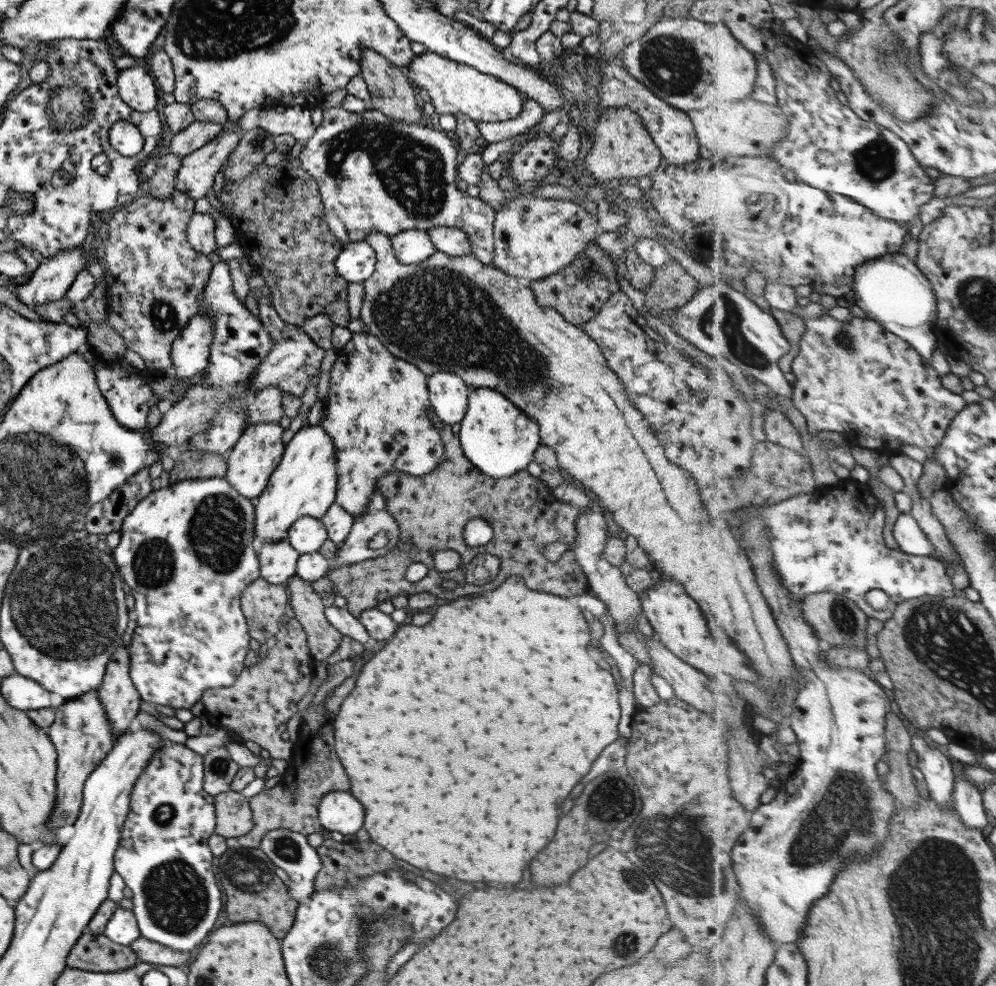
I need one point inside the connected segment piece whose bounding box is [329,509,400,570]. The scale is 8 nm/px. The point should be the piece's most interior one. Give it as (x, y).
(373, 534)

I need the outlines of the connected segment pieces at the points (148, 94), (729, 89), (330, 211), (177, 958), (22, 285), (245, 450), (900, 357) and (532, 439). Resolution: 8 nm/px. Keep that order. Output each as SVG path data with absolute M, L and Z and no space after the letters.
M141 63L121 70L117 78L120 98L132 110L150 112L158 104L158 88L155 78Z
M692 16L687 18L670 18L665 17L656 21L640 38L631 41L627 47L624 47L621 55L625 69L636 79L640 80L642 84L646 85L646 88L650 89L660 100L667 102L670 106L682 111L691 110L704 110L710 105L722 104L724 105L728 101L741 101L754 94L757 90L758 82L758 62L756 62L756 56L754 53L733 33L733 29L726 23L705 23L701 20L696 20Z
M332 107L323 111L322 122L315 128L314 134L307 141L303 142L299 159L301 160L300 166L318 183L321 202L325 211L325 223L329 227L329 230L344 245L358 243L359 241L366 242L366 238L374 234L374 232L382 232L388 238L392 238L406 230L415 229L428 232L432 228L458 228L464 231L468 235L468 239L472 241L472 253L478 256L478 260L481 260L483 264L494 266L494 210L492 208L481 208L484 202L480 200L480 197L472 197L467 191L462 191L456 187L456 182L458 181L457 168L462 156L463 152L459 149L458 144L454 144L444 131L440 132L432 129L432 126L428 124L397 121L391 119L389 116L383 115L382 112L374 108L354 113L344 110L342 107Z
M142 936L131 942L129 947L138 954L138 961L161 966L176 966L183 968L193 953L180 953L163 944L155 943Z
M85 246L64 249L45 257L37 270L19 280L12 292L30 308L59 301L86 267Z
M278 421L255 424L246 428L238 442L225 455L227 471L224 478L236 492L253 500L263 494L270 475L281 461L284 452L282 444L284 431Z
M825 314L807 318L807 323L808 332L802 337L801 352L793 364L799 379L794 384L792 400L805 415L813 435L821 430L833 430L856 436L856 430L860 430L872 438L882 438L894 448L912 444L929 451L942 444L953 420L969 405L964 395L946 388L932 362L928 362L909 341L890 332L877 320L856 317L846 322Z
M473 388L464 418L460 421L459 441L466 456L480 472L492 478L512 476L526 469L540 446L539 426L507 396L492 388Z

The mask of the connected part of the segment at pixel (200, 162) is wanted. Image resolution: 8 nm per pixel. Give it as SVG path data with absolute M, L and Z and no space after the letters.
M228 120L223 125L223 132L181 159L174 188L178 192L189 193L194 201L211 192L214 176L227 162L244 132L239 121Z

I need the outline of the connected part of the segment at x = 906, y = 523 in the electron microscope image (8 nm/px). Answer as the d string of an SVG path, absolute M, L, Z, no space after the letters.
M911 513L901 514L898 518L894 536L904 552L931 557L936 554L935 544Z

